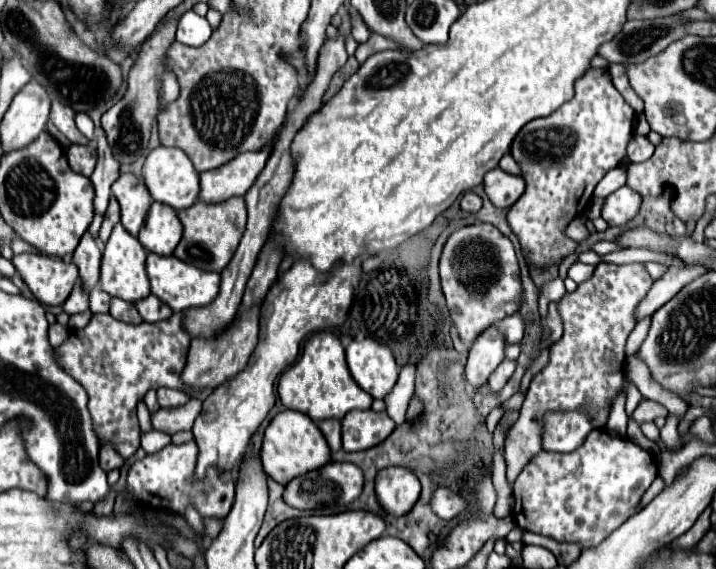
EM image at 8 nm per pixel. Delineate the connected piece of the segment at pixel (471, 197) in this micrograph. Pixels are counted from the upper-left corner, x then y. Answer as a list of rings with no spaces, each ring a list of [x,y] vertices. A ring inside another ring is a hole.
[[[467,191],[461,199],[461,209],[467,213],[477,213],[481,209],[481,197],[473,191]]]

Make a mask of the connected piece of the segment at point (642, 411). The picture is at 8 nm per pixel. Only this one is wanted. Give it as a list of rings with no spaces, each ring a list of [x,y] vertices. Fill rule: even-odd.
[[[641,401],[639,407],[633,411],[633,421],[637,425],[643,425],[647,421],[655,421],[657,417],[667,417],[667,409],[661,405],[661,403],[655,403],[655,401]]]

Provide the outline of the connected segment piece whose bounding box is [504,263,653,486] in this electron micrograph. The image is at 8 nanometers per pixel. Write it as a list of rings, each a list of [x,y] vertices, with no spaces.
[[[599,263],[591,279],[557,301],[565,329],[563,337],[553,343],[549,363],[533,377],[519,418],[505,438],[506,477],[511,486],[524,466],[542,450],[543,415],[547,411],[569,411],[585,405],[593,413],[595,427],[605,427],[609,415],[605,415],[607,409],[603,407],[617,395],[625,379],[625,343],[635,327],[633,309],[647,295],[651,285],[653,281],[643,263]]]

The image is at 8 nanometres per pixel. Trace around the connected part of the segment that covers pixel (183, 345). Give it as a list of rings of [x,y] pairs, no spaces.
[[[173,313],[171,319],[157,321],[157,323],[141,323],[141,325],[127,325],[123,321],[117,321],[111,315],[93,315],[89,325],[81,331],[73,331],[69,339],[55,349],[57,359],[61,361],[61,367],[71,375],[77,377],[77,381],[85,387],[89,395],[89,413],[93,417],[93,425],[97,429],[99,441],[107,443],[111,441],[115,449],[127,457],[131,457],[139,449],[139,421],[137,421],[137,401],[145,397],[149,389],[159,387],[171,387],[181,389],[181,371],[185,367],[187,351],[189,351],[189,335],[181,329],[181,317],[183,313]]]

